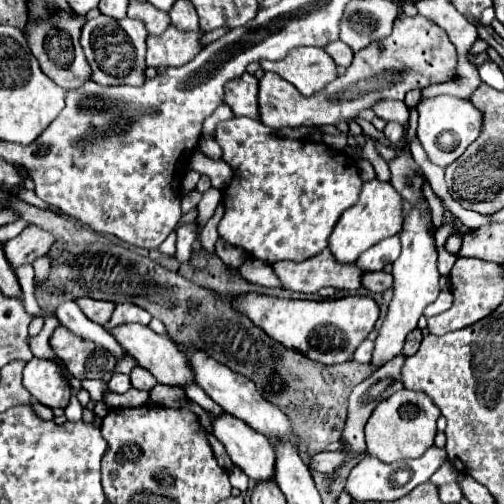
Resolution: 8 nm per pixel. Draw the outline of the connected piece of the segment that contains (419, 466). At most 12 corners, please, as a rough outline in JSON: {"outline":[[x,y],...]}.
{"outline":[[444,447],[382,463],[366,457],[344,491],[358,503],[396,501],[446,461]]}

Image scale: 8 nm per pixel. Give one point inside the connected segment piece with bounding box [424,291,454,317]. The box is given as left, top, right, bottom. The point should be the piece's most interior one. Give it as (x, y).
(444, 301)

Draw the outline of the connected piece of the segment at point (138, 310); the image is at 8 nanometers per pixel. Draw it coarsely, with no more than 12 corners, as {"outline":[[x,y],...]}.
{"outline":[[118,303],[106,329],[122,323],[148,325],[152,315],[134,307],[134,303]]}

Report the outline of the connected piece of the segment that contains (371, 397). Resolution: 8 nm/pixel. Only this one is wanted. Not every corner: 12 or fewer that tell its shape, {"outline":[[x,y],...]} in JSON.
{"outline":[[400,353],[350,393],[342,439],[364,451],[364,425],[402,387]]}

